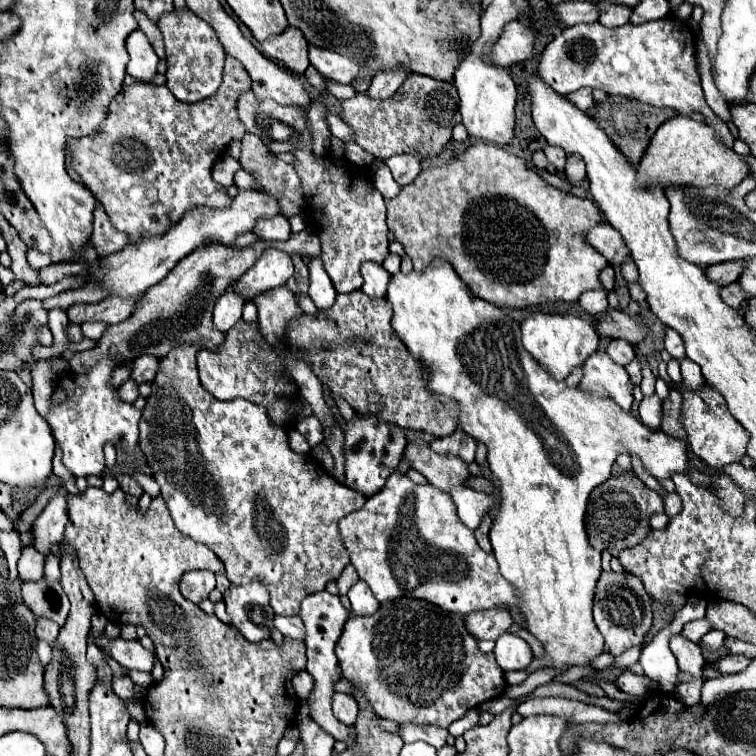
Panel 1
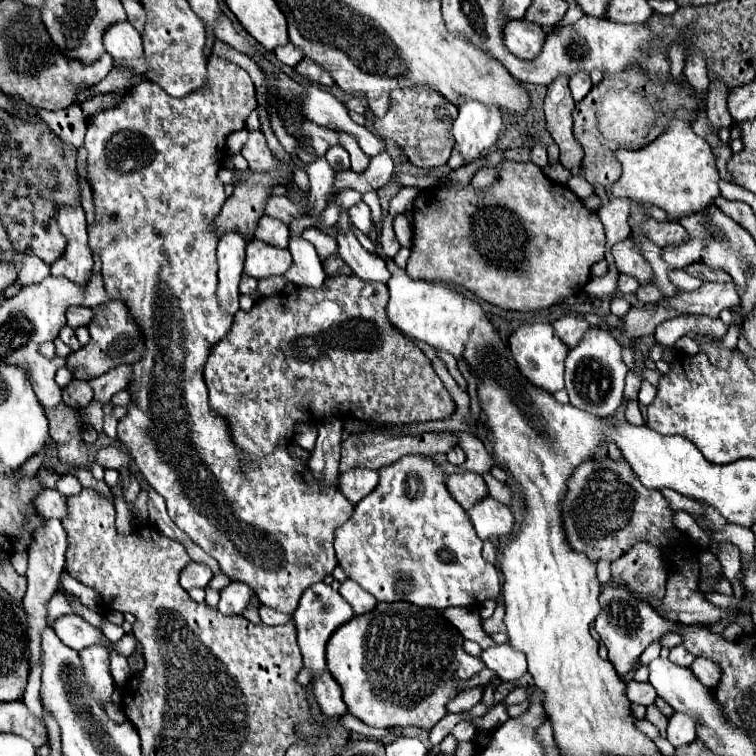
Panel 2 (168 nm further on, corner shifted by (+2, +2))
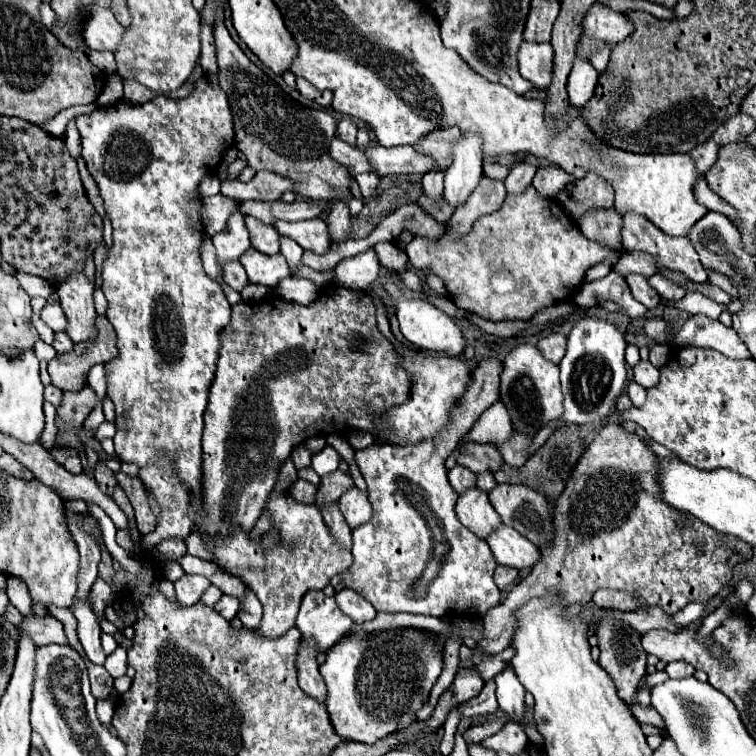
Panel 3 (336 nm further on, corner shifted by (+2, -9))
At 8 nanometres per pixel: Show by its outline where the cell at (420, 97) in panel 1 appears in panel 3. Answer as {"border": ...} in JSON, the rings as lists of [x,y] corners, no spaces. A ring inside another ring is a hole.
{"border":[[[448,127],[448,129],[434,129],[432,133],[420,137],[420,141],[414,145],[418,153],[424,153],[434,159],[434,169],[436,171],[446,171],[452,163],[452,145],[460,137],[458,127]]]}

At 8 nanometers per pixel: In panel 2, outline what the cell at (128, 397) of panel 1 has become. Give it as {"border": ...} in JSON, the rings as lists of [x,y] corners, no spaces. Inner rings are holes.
{"border":[[[106,404],[104,406],[104,428],[102,430],[112,440],[116,440],[116,424],[118,424],[118,420],[112,416],[112,406]]]}

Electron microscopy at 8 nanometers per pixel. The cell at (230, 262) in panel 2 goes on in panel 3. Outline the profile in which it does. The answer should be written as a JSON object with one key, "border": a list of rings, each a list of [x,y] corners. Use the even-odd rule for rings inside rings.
{"border":[[[234,213],[228,223],[226,229],[220,231],[218,235],[212,235],[212,243],[216,247],[216,259],[220,269],[230,263],[230,261],[238,261],[240,255],[250,249],[250,239],[248,239],[248,231],[244,225],[244,217],[240,213]]]}

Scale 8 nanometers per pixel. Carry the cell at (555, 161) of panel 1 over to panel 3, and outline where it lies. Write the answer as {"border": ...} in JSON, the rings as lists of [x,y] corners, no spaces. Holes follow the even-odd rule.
{"border":[[[518,163],[518,165],[514,165],[512,171],[508,173],[506,181],[504,181],[508,193],[518,193],[518,191],[526,189],[532,183],[536,171],[538,171],[538,167],[530,165],[530,163]]]}

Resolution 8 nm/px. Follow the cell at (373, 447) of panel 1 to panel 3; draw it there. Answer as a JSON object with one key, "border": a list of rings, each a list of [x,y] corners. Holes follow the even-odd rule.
{"border":[[[352,487],[348,489],[342,497],[340,497],[340,511],[346,519],[346,523],[354,529],[362,523],[366,523],[370,517],[372,517],[372,507],[370,507],[370,501],[368,501],[368,495],[366,491],[360,491],[358,487]]]}

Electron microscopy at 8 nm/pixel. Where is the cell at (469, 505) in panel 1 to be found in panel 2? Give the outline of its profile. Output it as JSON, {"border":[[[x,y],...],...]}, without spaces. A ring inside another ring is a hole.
{"border":[[[492,496],[480,500],[468,514],[482,540],[506,540],[512,534],[514,514],[508,506],[494,500]]]}

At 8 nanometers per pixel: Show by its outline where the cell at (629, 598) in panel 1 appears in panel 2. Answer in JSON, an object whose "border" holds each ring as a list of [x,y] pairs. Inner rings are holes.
{"border":[[[606,584],[600,594],[600,604],[602,612],[598,614],[594,628],[600,634],[604,646],[608,648],[608,660],[614,664],[618,676],[626,678],[626,674],[634,672],[634,668],[638,666],[640,654],[662,634],[670,632],[672,622],[666,622],[650,604],[638,600],[630,590],[622,586]]]}

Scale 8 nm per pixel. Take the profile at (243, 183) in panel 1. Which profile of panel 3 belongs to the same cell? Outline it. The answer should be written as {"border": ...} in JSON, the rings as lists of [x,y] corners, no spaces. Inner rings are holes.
{"border":[[[210,175],[200,183],[200,195],[202,195],[202,199],[206,199],[216,193],[220,193],[220,179],[216,175]]]}

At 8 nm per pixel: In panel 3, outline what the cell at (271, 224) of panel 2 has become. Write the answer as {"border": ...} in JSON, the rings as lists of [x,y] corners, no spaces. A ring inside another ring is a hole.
{"border":[[[246,217],[246,227],[250,231],[252,247],[262,251],[264,255],[274,255],[280,251],[280,235],[272,225],[266,225],[254,217]]]}

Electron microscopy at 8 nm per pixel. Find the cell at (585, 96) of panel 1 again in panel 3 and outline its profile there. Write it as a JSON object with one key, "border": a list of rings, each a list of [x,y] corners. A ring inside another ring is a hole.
{"border":[[[576,59],[574,67],[570,71],[568,77],[568,95],[570,95],[570,103],[574,107],[582,107],[592,95],[594,95],[594,87],[598,81],[598,73],[596,69],[584,61],[584,59]]]}

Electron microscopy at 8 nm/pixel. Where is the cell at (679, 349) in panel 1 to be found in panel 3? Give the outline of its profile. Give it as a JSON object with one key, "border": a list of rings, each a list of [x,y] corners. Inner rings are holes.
{"border":[[[692,315],[682,329],[670,341],[676,347],[706,347],[716,349],[730,359],[748,359],[752,357],[740,337],[732,331],[732,327],[722,325],[716,319],[706,315]]]}

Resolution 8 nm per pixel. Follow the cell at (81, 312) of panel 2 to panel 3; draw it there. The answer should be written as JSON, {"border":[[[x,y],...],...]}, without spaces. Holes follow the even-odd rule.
{"border":[[[56,301],[48,303],[48,305],[42,309],[40,319],[42,319],[52,331],[66,331],[68,319],[66,319],[66,315],[64,315],[60,303],[56,303]]]}

